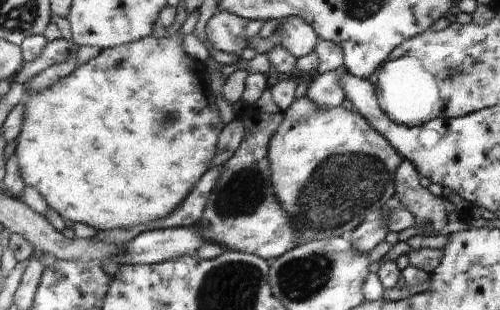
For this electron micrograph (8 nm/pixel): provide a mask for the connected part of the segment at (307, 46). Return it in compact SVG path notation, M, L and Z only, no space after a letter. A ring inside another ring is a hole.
M299 17L283 19L276 28L281 36L281 46L287 48L295 59L309 55L319 43L318 32Z

